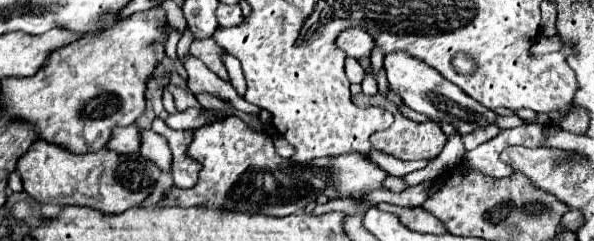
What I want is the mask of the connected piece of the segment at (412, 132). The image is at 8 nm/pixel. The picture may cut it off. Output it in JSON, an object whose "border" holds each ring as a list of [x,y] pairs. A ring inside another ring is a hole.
{"border":[[[391,91],[387,97],[381,95],[381,93],[379,93],[377,97],[357,95],[357,97],[353,97],[353,103],[355,103],[357,107],[369,107],[371,103],[391,103],[391,105],[393,105],[393,107],[383,107],[383,109],[387,109],[387,111],[393,113],[393,117],[395,117],[393,125],[391,125],[389,129],[385,129],[385,131],[377,131],[377,133],[371,135],[371,147],[373,147],[373,149],[379,149],[379,151],[383,151],[383,153],[387,153],[387,155],[393,155],[393,157],[403,159],[403,161],[433,159],[433,157],[437,157],[437,155],[443,151],[443,147],[445,147],[445,143],[447,143],[447,135],[441,131],[441,127],[439,127],[437,123],[427,121],[427,123],[423,123],[423,125],[417,125],[415,121],[405,119],[405,117],[399,113],[399,109],[397,109],[399,97],[397,97],[393,91]]]}

